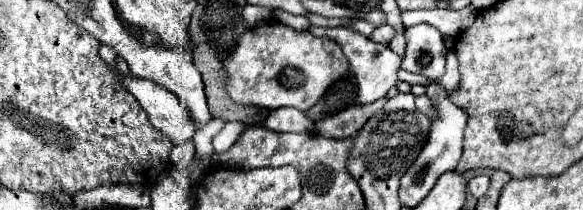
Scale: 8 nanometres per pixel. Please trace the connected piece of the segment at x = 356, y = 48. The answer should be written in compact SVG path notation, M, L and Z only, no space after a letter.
M311 27L309 29L311 33L315 35L325 35L325 37L331 37L333 41L337 41L351 65L351 71L357 79L357 85L359 85L359 99L357 99L357 105L367 105L367 103L373 103L381 97L387 95L387 91L397 83L397 69L401 67L401 57L397 53L393 53L389 49L389 45L381 45L381 43L373 43L369 41L367 37L351 31L351 29L345 29L345 27L335 27L335 29L323 29L323 27Z

